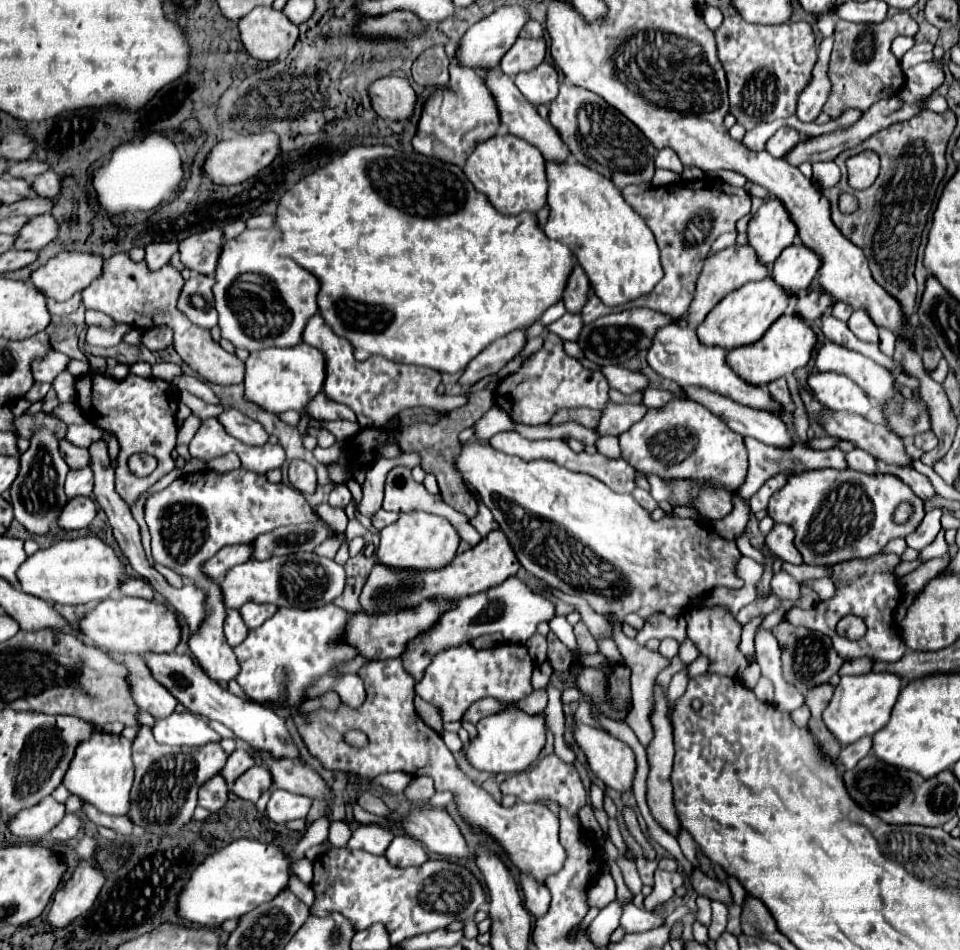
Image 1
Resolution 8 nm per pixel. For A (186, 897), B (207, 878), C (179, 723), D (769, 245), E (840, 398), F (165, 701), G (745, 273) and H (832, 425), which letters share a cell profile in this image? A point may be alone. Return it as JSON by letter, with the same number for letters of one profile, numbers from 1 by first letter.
{"A":1,"B":1,"C":2,"D":3,"E":4,"F":5,"G":6,"H":7}

